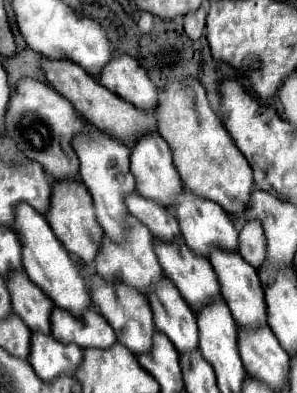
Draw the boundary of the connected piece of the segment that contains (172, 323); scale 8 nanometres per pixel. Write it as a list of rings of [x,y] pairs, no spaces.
[[[164,279],[154,285],[148,295],[150,307],[154,311],[154,325],[160,333],[164,333],[178,353],[194,353],[198,351],[198,323],[194,311],[186,305],[178,289]]]

